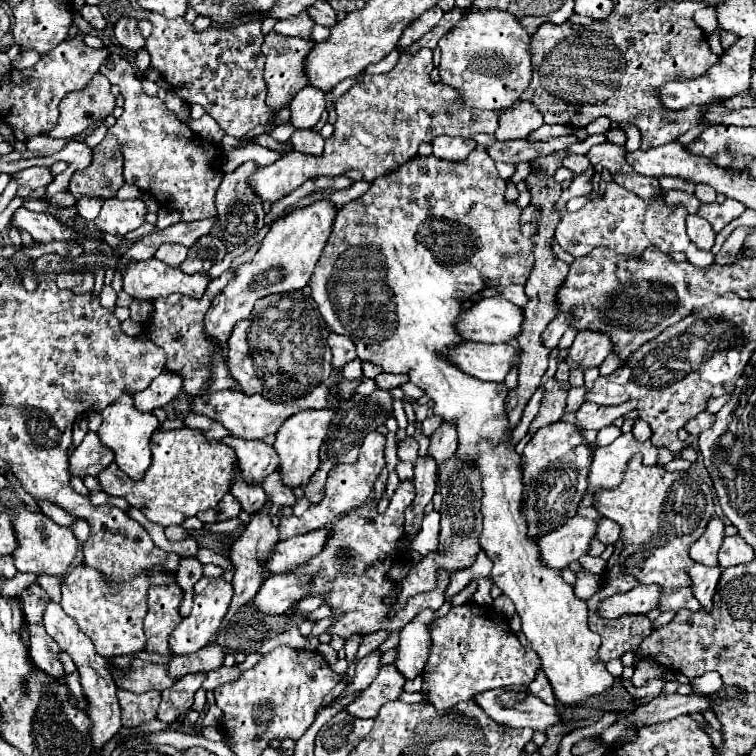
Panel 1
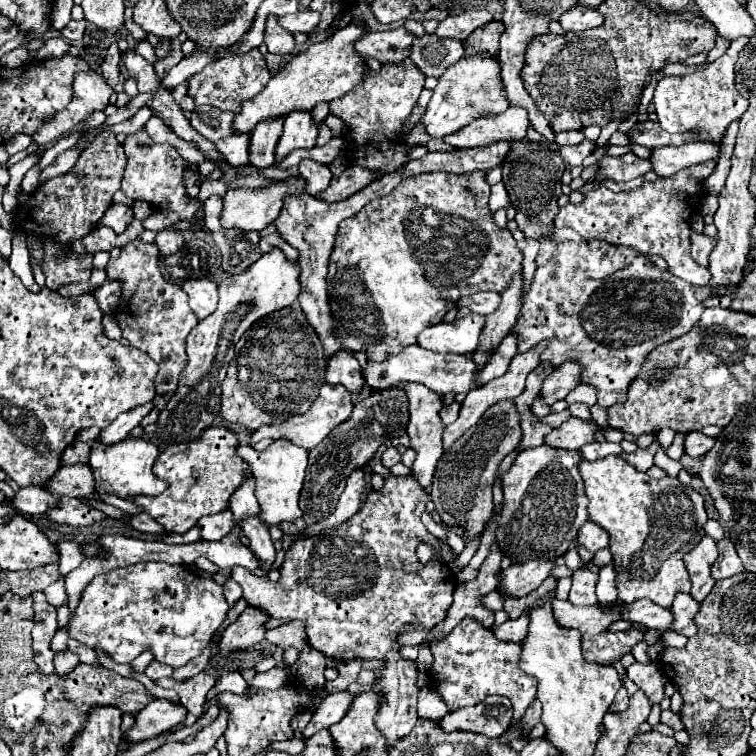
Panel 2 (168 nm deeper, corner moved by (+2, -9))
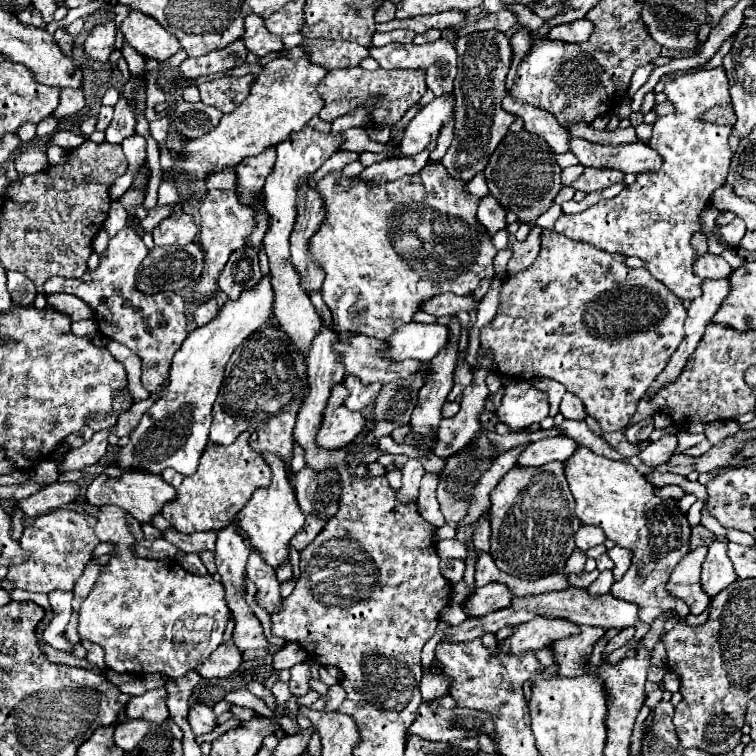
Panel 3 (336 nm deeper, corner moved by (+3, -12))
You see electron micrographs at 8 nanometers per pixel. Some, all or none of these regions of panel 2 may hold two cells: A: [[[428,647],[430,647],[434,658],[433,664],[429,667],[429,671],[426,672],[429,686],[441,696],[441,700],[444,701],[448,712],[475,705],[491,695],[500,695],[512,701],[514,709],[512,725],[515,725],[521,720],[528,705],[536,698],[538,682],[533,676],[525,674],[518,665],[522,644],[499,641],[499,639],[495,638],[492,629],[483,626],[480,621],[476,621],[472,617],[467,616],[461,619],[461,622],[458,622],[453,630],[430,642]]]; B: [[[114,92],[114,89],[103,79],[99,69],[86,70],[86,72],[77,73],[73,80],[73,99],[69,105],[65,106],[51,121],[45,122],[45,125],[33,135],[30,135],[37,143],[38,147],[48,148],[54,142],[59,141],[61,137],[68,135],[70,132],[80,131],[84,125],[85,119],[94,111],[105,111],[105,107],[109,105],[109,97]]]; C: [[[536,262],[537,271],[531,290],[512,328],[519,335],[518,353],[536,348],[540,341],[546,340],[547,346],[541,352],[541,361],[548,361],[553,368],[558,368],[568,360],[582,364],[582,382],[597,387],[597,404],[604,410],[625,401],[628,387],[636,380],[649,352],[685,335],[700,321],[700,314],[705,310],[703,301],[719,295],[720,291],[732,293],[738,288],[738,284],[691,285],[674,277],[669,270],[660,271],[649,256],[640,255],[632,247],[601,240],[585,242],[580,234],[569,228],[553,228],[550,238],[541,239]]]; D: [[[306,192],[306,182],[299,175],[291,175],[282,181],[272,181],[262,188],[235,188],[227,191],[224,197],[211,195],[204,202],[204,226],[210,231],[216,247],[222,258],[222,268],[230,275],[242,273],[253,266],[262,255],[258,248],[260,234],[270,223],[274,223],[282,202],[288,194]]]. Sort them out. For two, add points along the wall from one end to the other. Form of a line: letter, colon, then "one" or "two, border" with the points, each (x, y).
A: one
B: one
C: one
D: two, border (222, 198), (220, 221), (226, 227), (238, 227), (246, 231), (254, 229), (260, 232)

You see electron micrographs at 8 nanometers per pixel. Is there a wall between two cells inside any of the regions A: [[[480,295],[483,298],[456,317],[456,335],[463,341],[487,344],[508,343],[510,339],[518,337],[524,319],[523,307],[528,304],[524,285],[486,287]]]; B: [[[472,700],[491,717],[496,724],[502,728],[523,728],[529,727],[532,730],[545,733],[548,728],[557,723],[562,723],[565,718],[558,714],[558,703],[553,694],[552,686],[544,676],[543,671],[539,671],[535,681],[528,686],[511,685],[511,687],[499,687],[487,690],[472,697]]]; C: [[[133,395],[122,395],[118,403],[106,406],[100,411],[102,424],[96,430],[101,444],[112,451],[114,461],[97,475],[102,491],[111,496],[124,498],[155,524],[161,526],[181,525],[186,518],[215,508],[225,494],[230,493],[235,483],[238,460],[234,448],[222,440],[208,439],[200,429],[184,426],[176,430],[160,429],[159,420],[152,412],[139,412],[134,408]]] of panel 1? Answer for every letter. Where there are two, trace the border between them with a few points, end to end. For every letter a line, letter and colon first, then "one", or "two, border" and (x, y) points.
A: two, border (483, 298), (500, 296), (522, 308)
B: two, border (528, 686), (527, 689), (544, 703), (557, 706)
C: two, border (159, 429), (150, 438), (151, 461), (141, 479), (132, 479), (121, 471), (114, 461)

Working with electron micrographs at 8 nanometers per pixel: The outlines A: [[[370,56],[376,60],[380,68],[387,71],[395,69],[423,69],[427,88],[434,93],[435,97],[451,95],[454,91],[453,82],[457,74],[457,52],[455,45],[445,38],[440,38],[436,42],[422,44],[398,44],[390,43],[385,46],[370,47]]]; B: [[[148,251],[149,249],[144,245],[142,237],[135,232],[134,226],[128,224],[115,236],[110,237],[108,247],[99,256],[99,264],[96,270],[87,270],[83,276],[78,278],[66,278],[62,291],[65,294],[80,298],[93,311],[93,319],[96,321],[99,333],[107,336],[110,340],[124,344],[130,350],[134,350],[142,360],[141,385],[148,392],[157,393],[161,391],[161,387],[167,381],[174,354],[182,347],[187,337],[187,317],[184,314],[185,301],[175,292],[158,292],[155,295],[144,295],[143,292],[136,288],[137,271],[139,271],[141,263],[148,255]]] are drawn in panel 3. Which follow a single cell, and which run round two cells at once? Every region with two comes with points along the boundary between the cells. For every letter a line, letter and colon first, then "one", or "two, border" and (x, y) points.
A: one
B: one

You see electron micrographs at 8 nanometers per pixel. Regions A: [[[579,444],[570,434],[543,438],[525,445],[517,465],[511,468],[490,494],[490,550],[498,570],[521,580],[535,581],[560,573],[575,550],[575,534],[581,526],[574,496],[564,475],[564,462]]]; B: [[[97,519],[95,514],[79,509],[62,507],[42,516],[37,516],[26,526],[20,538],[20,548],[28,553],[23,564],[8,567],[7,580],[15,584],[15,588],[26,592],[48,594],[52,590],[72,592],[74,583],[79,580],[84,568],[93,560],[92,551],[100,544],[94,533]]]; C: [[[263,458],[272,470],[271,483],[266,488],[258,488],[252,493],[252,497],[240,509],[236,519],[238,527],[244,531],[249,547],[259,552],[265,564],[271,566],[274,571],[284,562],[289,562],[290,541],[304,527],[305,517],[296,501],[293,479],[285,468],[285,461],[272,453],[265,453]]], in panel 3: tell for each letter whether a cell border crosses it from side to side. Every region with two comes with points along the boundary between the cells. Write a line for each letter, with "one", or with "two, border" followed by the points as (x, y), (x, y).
A: two, border (563, 462), (559, 460), (550, 461), (538, 467), (516, 465)
B: one
C: one

